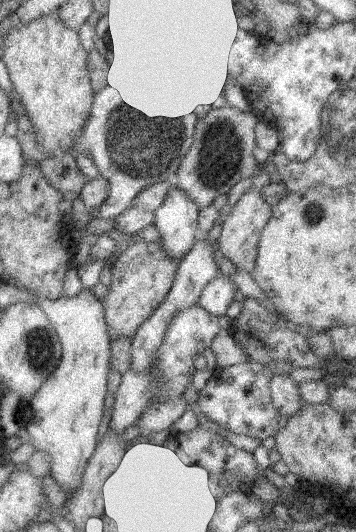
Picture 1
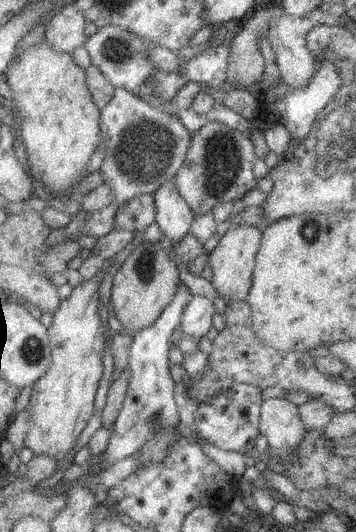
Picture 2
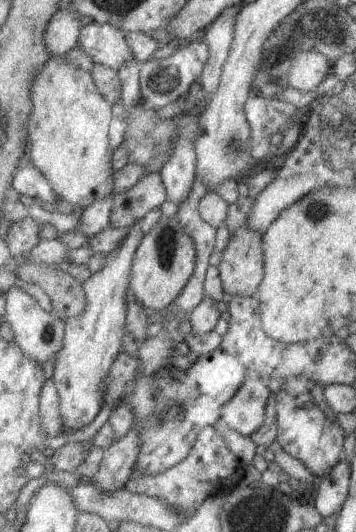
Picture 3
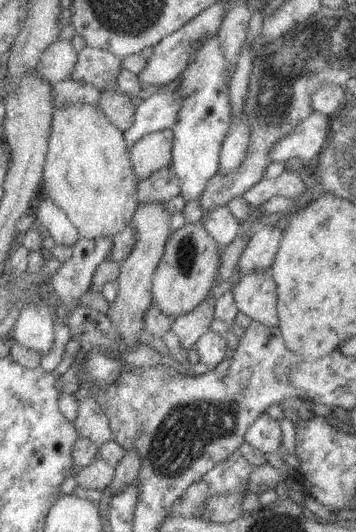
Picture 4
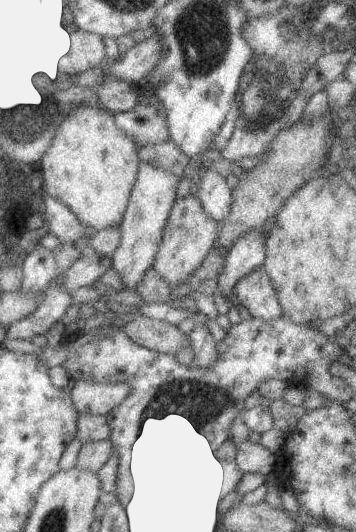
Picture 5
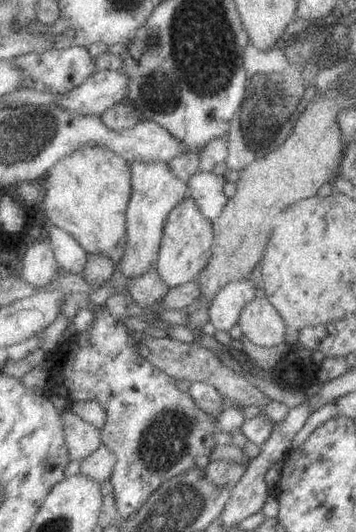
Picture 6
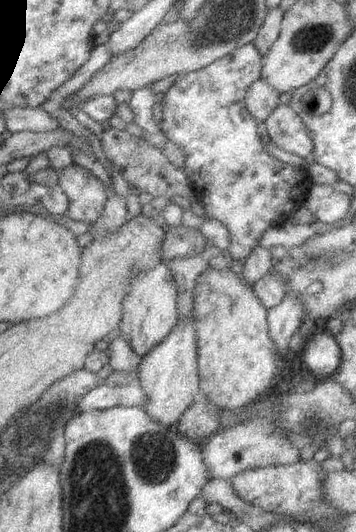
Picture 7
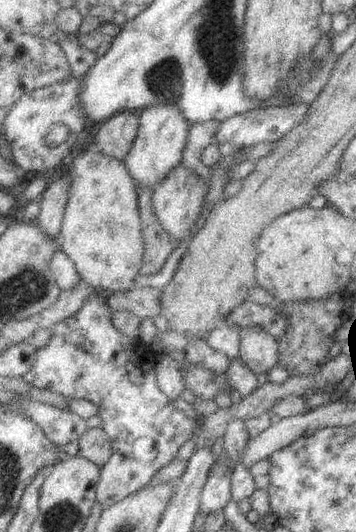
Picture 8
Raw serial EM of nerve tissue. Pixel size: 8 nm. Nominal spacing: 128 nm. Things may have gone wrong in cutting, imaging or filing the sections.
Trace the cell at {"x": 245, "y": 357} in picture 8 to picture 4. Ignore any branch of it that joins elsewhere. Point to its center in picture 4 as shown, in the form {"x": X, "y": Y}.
{"x": 258, "y": 294}

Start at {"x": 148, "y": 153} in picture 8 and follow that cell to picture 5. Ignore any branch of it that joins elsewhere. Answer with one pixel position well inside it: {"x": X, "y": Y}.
{"x": 157, "y": 191}

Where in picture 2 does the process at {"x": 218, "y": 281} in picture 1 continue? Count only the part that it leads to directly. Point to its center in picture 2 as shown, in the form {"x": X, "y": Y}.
{"x": 198, "y": 319}

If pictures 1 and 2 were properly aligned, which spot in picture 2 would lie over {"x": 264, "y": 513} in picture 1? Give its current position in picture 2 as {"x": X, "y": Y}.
{"x": 248, "y": 529}

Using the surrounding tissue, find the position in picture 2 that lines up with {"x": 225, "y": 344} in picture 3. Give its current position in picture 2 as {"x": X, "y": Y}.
{"x": 214, "y": 359}

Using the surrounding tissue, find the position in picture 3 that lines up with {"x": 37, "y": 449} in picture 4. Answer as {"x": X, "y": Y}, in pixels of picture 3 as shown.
{"x": 25, "y": 427}

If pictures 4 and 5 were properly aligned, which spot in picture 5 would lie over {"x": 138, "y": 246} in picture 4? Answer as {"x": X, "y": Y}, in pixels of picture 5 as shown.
{"x": 129, "y": 226}

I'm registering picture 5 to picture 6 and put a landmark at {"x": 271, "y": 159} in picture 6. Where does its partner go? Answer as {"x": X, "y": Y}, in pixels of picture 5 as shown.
{"x": 276, "y": 144}

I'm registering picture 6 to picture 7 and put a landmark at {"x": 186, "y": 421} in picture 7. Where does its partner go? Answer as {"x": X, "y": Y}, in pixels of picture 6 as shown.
{"x": 131, "y": 128}

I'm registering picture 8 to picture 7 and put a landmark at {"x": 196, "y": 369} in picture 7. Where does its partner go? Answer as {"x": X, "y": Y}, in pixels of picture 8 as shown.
{"x": 128, "y": 175}

